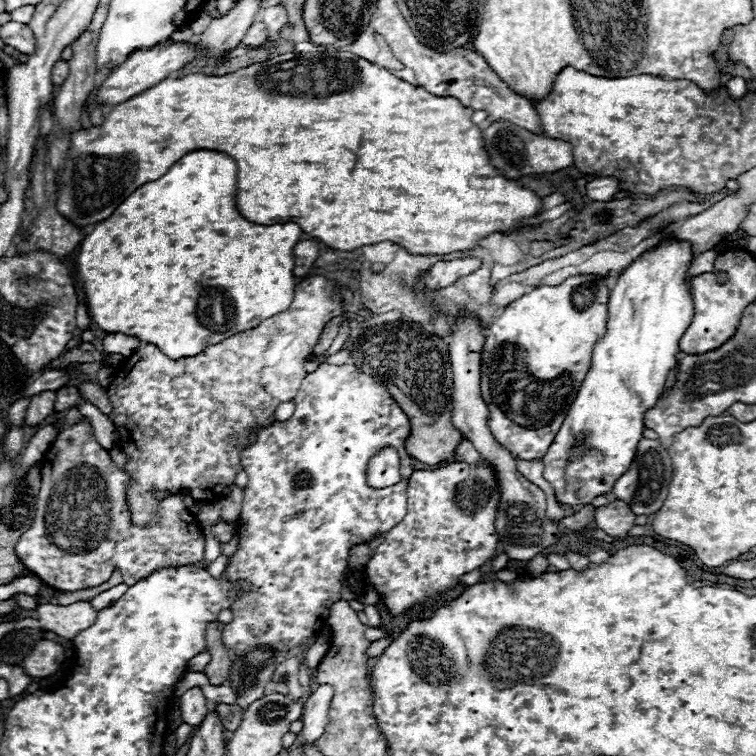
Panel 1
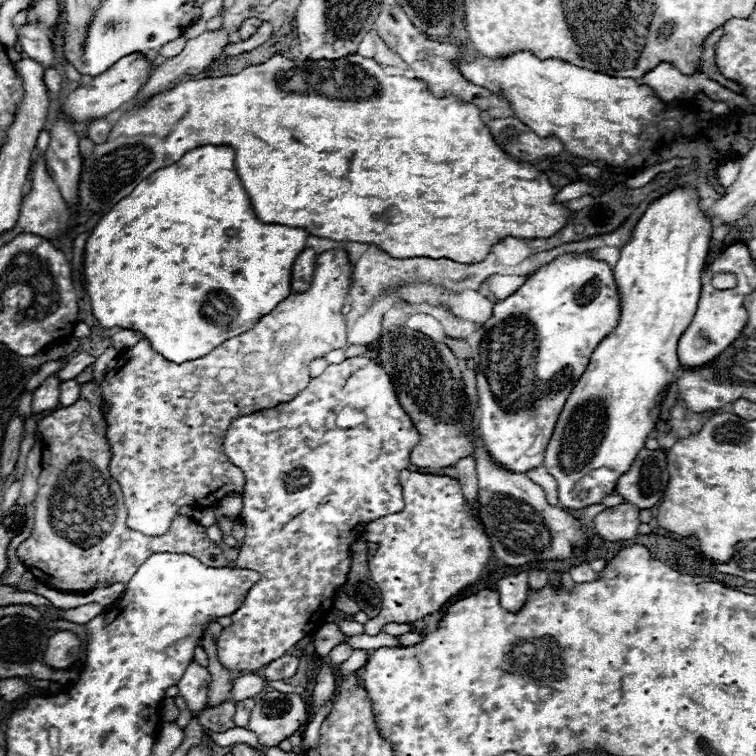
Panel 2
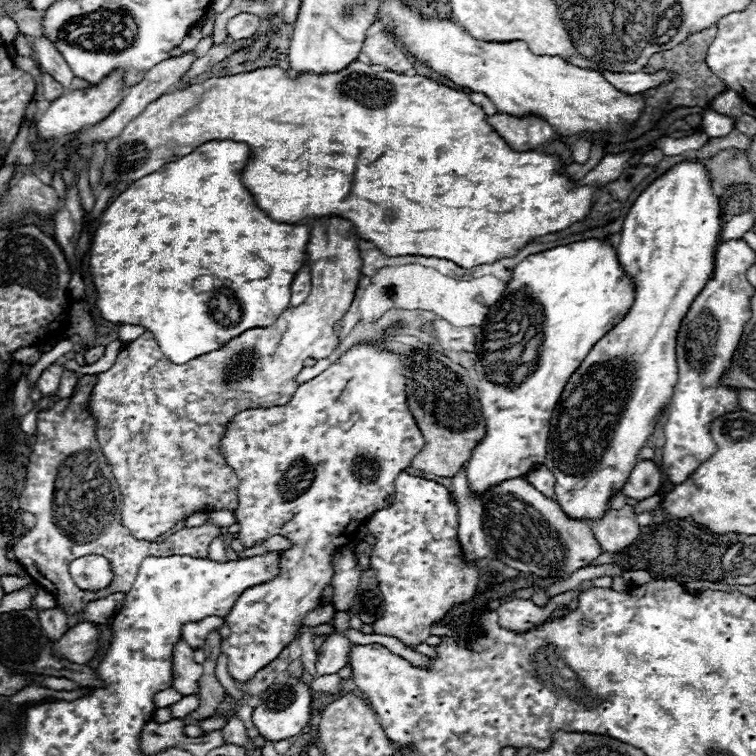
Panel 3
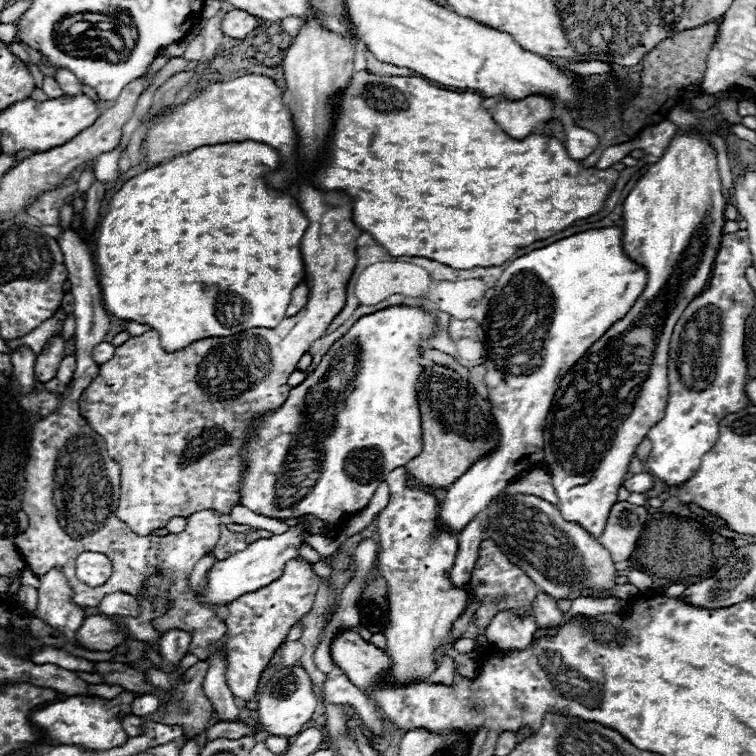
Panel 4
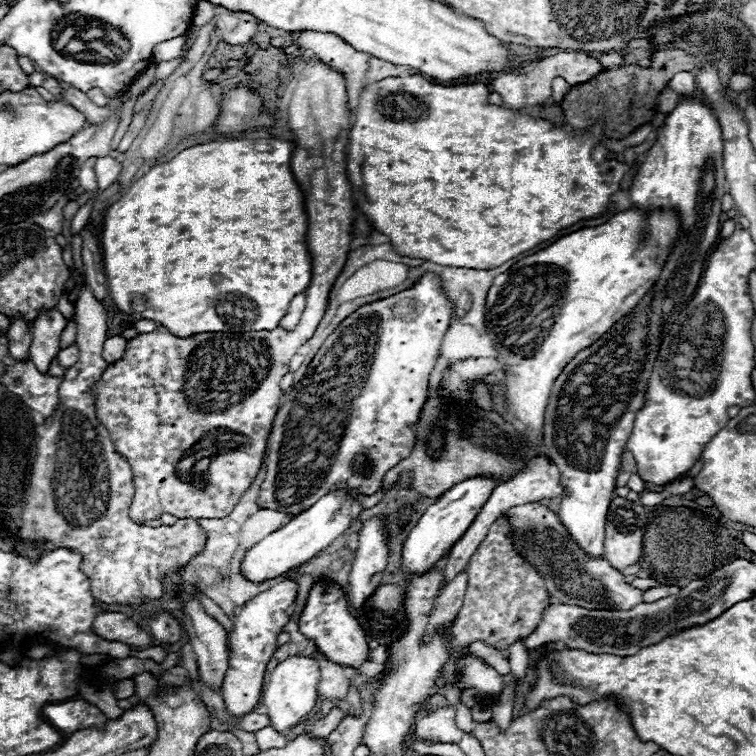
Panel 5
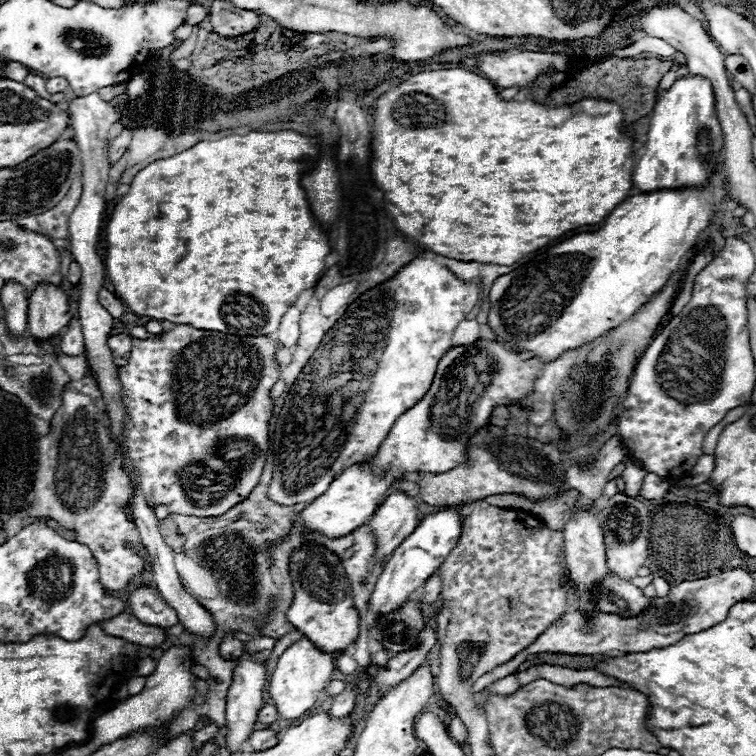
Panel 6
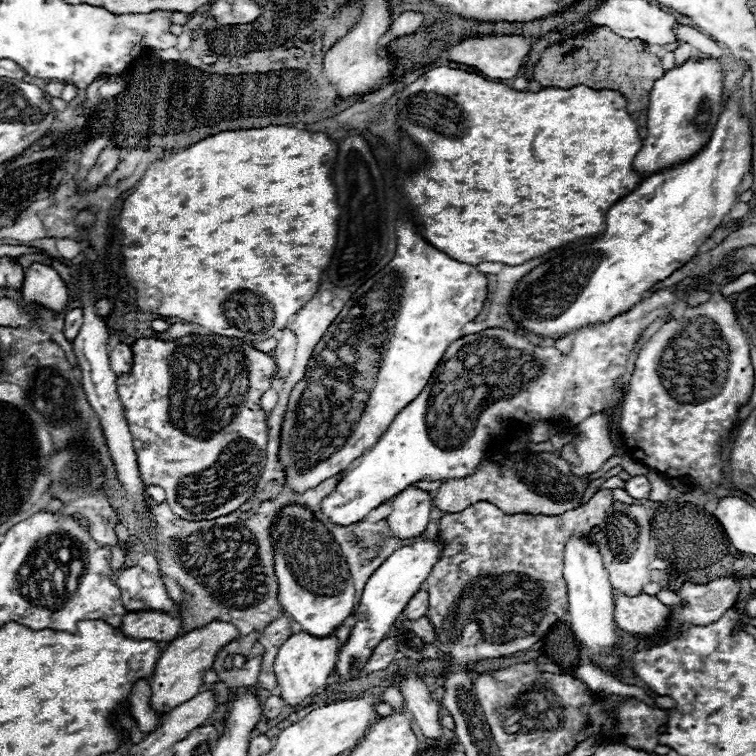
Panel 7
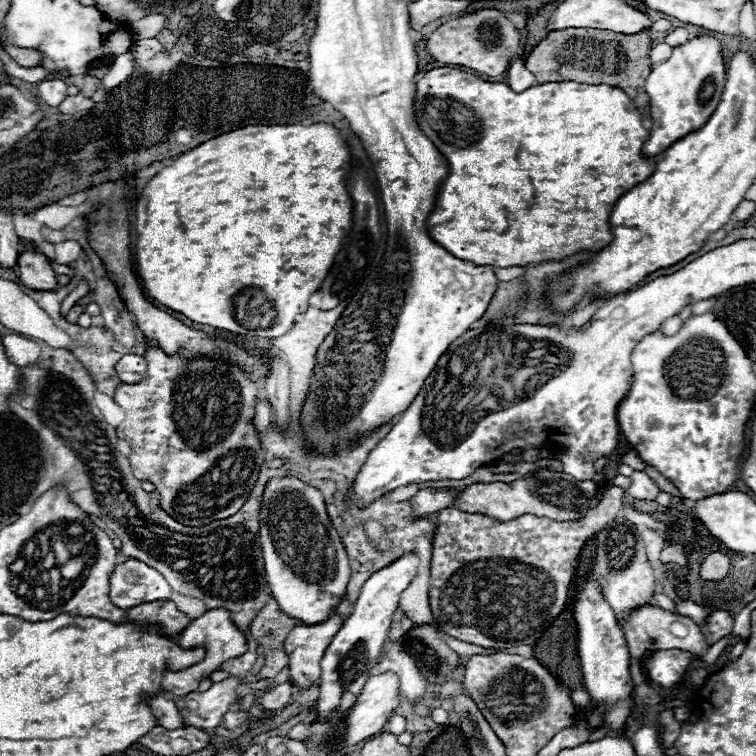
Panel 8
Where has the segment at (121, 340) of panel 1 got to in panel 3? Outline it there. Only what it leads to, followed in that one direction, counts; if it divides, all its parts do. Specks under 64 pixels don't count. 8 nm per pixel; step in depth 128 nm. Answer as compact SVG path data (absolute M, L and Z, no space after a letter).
M124 324L124 326L120 326L120 330L118 330L118 338L122 340L122 342L130 342L130 340L136 340L138 336L142 336L146 330L144 328L138 328L138 326L132 326L132 324Z

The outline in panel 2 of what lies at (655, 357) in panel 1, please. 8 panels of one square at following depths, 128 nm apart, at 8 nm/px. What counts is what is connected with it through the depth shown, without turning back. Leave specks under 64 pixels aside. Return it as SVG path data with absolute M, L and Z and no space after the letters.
M676 188L648 206L636 224L630 242L620 250L620 260L614 266L614 280L620 294L618 326L606 336L590 356L590 364L572 388L562 414L558 416L550 444L544 454L544 468L558 482L558 502L572 510L582 510L600 504L604 496L616 490L616 482L630 470L636 454L644 448L648 434L658 418L660 398L678 378L680 360L676 346L680 336L694 318L700 298L700 274L710 250L712 224L700 212L698 198L690 188Z

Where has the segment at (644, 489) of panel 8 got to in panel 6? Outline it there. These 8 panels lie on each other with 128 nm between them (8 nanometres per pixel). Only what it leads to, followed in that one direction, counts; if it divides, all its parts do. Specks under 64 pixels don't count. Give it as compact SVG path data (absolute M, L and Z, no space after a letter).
M628 462L626 464L626 470L622 472L622 478L624 478L624 484L626 484L626 494L628 496L638 496L638 490L642 486L642 480L646 476L646 470L634 462Z

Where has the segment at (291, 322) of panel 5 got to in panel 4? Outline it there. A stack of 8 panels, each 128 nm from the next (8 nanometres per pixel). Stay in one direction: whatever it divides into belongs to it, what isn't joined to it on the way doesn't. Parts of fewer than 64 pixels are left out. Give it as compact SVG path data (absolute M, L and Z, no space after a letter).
M302 280L302 282L294 288L294 292L292 292L292 300L290 300L290 306L288 306L288 310L286 310L286 316L294 316L298 310L304 308L306 302L308 302L308 286L306 286L306 282Z

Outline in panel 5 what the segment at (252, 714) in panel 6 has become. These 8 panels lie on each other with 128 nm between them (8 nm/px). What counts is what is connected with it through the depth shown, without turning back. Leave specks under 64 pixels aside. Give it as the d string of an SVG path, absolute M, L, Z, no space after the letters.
M284 576L278 582L266 586L254 598L250 598L232 616L234 628L228 634L230 662L228 662L228 672L226 672L226 678L224 678L224 684L222 684L222 696L224 696L224 702L226 702L226 710L234 718L242 718L246 712L250 712L260 702L266 664L270 662L272 654L278 648L276 638L290 620L290 616L286 612L296 606L296 596L298 596L298 582Z

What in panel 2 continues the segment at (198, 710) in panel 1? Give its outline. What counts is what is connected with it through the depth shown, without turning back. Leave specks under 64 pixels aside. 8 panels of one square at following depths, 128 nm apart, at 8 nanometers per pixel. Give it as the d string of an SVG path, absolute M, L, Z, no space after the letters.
M192 662L186 668L182 680L178 682L180 696L184 698L184 702L186 702L186 706L188 706L188 710L192 714L206 708L206 702L208 702L208 694L206 694L208 682L210 682L208 670L202 668L202 666L198 666L196 662Z

